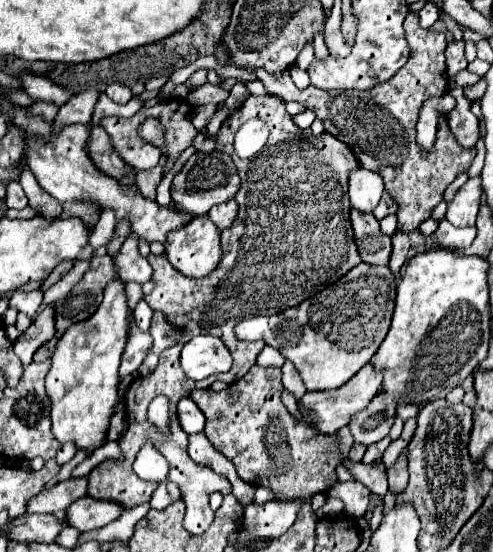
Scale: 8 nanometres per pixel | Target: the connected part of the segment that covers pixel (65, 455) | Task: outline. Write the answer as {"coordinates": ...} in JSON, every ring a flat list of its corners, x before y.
{"coordinates":[[68,442,63,444,63,446,57,451,56,462,58,462,59,466,68,463,66,461,70,461,74,457,76,451,77,448,73,443]]}

